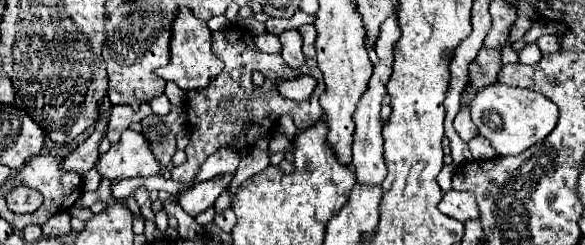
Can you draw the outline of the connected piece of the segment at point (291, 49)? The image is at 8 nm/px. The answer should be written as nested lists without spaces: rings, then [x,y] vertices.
[[[295,28],[293,30],[285,30],[285,32],[279,34],[279,40],[283,44],[283,52],[281,52],[283,60],[287,60],[287,64],[291,64],[293,68],[297,68],[299,64],[303,64],[305,56],[301,52],[301,46],[303,46],[301,34]]]

